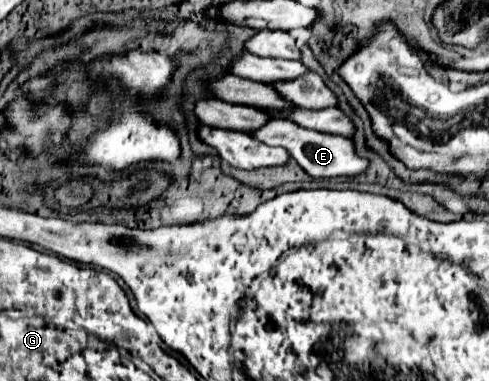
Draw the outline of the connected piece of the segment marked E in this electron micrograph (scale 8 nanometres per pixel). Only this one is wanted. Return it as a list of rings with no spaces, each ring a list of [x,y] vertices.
[[[273,119],[251,135],[255,139],[263,141],[265,145],[285,147],[291,153],[291,157],[311,177],[357,177],[357,175],[365,173],[371,165],[371,161],[367,157],[361,157],[357,153],[353,139],[347,139],[347,137],[341,137],[341,135],[329,135],[329,133],[321,133],[321,131],[313,131],[313,129],[305,129],[305,127],[295,125],[293,121]]]

